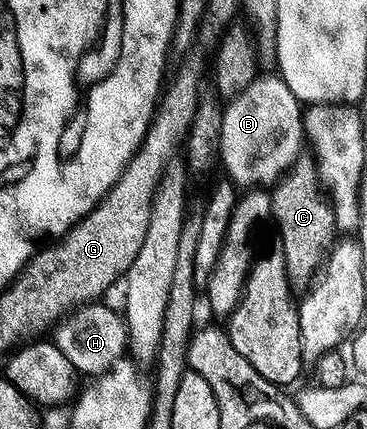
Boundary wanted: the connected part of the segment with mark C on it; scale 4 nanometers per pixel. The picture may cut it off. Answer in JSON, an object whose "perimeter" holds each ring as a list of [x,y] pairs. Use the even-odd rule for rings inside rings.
{"perimeter":[[[307,154],[297,157],[291,169],[279,177],[270,193],[271,220],[279,227],[277,240],[283,245],[289,282],[292,289],[306,290],[315,283],[328,252],[337,240],[335,211],[331,209],[330,199],[319,183],[319,171],[314,159]]]}

